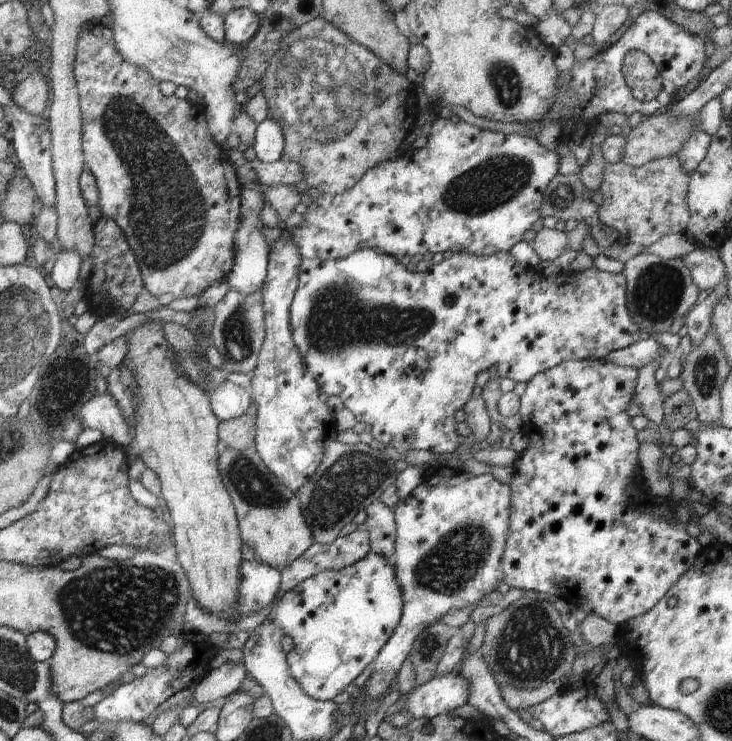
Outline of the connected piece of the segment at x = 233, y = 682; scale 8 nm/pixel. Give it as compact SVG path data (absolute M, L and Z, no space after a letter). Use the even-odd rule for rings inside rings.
M242 662L216 663L210 672L199 680L193 690L193 698L198 704L214 702L216 698L224 698L238 691L247 672Z

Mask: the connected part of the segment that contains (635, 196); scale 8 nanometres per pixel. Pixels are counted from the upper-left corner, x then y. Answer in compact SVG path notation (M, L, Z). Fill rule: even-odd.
M676 155L652 160L639 167L624 161L608 163L599 188L603 196L603 203L597 209L599 220L624 234L629 242L645 247L657 238L686 232L691 215L687 205L689 178Z

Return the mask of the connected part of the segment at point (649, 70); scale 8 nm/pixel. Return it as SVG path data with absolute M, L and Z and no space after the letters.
M632 49L624 57L622 72L635 99L654 100L663 89L663 80L653 60L644 52Z

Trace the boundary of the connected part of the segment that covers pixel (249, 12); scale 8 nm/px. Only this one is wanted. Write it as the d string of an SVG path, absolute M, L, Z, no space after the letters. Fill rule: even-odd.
M242 7L230 11L224 17L225 39L228 44L236 46L249 42L255 36L260 23L260 16L251 8Z

